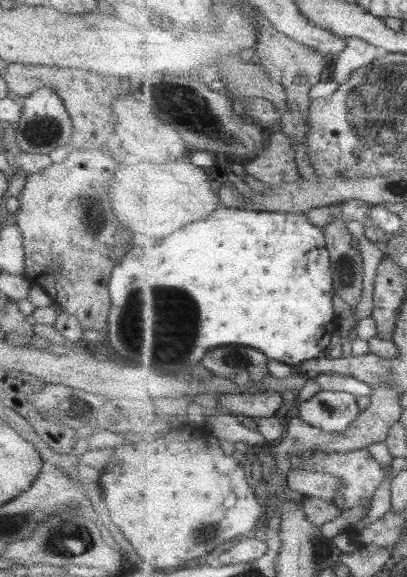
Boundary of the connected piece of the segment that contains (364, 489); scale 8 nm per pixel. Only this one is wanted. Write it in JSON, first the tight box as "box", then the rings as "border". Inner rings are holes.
{"box":[291,448,385,513],"border":[[[368,448],[351,452],[334,452],[332,454],[313,455],[311,460],[305,460],[303,455],[291,456],[293,470],[313,470],[314,472],[327,472],[339,475],[343,479],[343,486],[339,490],[339,502],[335,503],[341,513],[355,509],[355,507],[371,507],[375,491],[381,487],[385,473],[383,465],[373,457],[373,453]]]}

